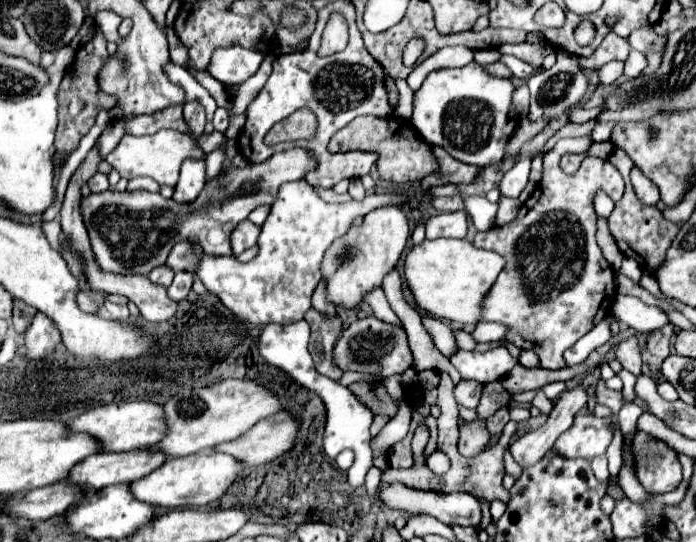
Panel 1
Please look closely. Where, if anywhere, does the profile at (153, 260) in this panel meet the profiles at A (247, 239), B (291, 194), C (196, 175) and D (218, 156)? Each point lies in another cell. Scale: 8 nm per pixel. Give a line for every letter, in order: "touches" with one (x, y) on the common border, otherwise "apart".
A: touches (232, 232)
B: touches (285, 183)
C: touches (190, 200)
D: touches (218, 172)

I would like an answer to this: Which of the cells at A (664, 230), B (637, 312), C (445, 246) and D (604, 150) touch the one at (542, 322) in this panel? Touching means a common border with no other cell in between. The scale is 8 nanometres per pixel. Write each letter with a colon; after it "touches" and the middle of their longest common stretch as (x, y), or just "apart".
A: touches (620, 175)
B: touches (612, 302)
C: touches (496, 278)
D: touches (597, 157)

